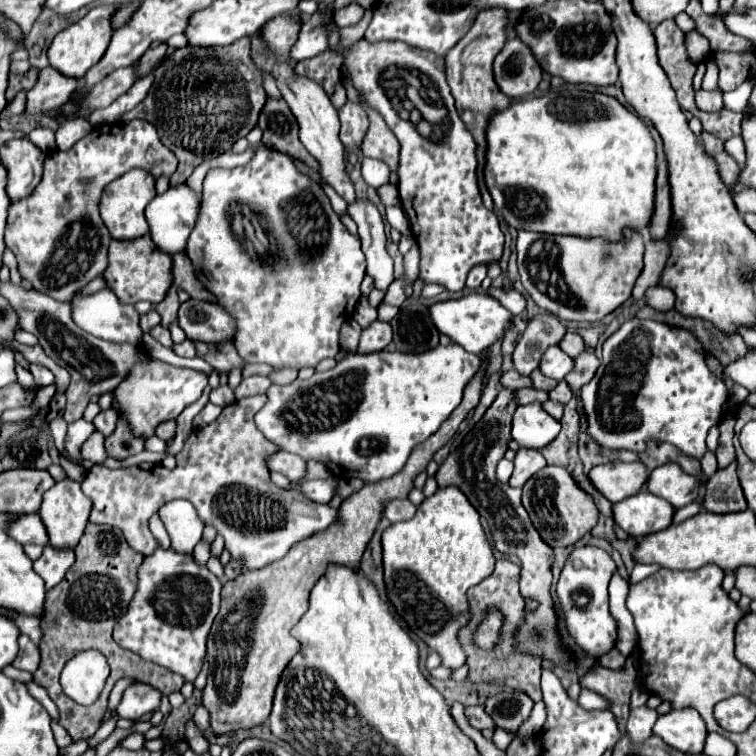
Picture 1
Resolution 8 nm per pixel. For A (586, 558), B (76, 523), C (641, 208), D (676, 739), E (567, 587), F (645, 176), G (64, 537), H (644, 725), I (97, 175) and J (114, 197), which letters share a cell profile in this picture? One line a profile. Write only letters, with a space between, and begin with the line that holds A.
A E
B G
C F
D
H
I
J

